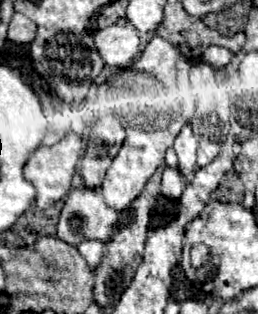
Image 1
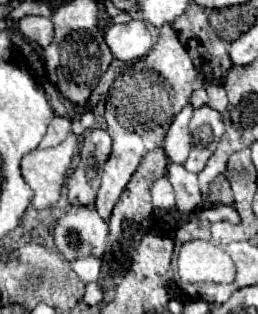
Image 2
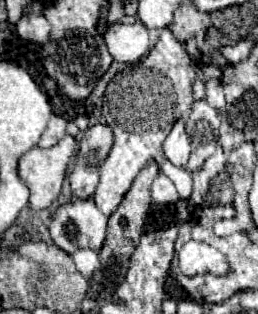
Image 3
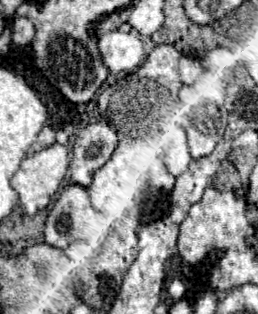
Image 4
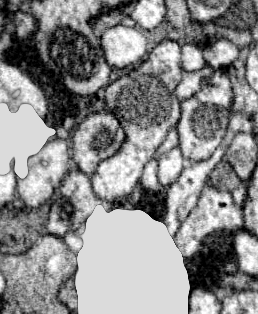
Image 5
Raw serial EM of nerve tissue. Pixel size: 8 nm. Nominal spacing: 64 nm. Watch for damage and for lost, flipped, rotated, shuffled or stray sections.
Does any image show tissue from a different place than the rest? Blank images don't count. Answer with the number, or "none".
none

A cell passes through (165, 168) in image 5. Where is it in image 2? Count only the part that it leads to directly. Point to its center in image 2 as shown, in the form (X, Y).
(178, 141)

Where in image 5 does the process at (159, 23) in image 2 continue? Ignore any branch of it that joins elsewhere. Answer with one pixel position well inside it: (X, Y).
(149, 10)

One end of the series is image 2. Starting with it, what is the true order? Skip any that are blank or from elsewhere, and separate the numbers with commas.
2, 3, 1, 4, 5

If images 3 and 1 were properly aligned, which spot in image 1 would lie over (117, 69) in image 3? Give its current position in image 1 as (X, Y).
(109, 71)

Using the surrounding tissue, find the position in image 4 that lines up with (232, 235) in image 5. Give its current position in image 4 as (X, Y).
(236, 229)

